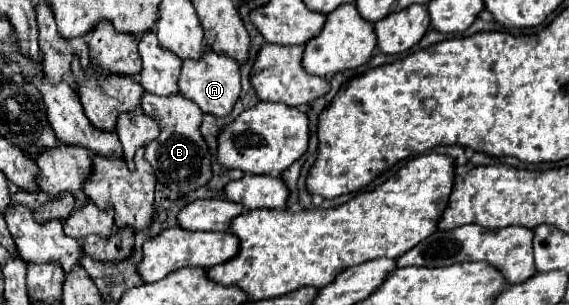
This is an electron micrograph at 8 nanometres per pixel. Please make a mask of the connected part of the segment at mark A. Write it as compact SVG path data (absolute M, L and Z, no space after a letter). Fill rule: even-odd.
M206 50L202 54L202 60L192 60L192 62L186 60L182 64L182 74L178 84L180 84L180 94L198 104L198 108L204 114L228 116L240 96L240 66L232 58L226 58L224 54L214 54L212 50Z

